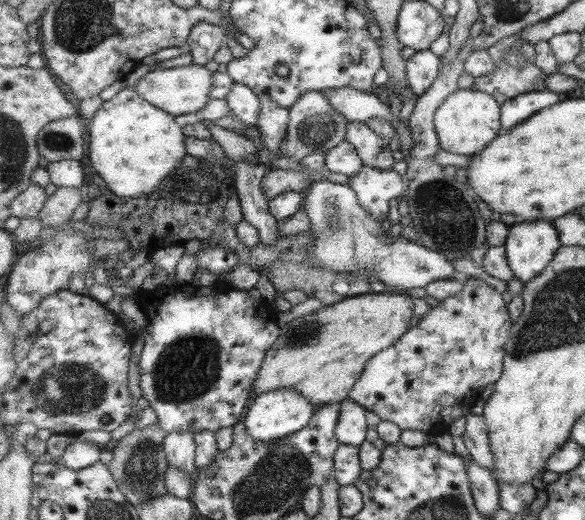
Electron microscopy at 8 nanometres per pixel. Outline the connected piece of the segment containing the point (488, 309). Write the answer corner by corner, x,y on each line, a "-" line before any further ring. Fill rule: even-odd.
470,277
465,282
463,291
457,296
444,301
433,301
433,309
423,316
423,319
405,333
395,346
377,353
368,362
361,380
353,386
350,398
361,404
367,411
377,414
383,421
391,421
401,427
401,430
413,429
426,432
428,435
449,432
455,420
467,416
467,430
463,438
475,461
485,468
495,466
495,455
491,451
489,427
479,420
469,408
475,400
479,400
479,388
496,383
504,373
504,360
507,357
507,341
513,329
514,322
510,308
503,298
503,293
497,292
487,282

